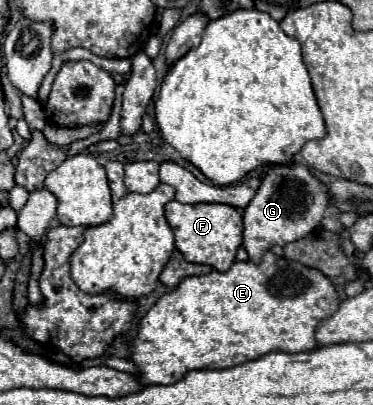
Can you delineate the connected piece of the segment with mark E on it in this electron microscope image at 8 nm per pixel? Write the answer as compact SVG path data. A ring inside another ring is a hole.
M268 250L264 256L262 256L262 262L260 264L254 264L254 262L234 262L232 268L228 272L210 272L210 274L204 274L204 276L190 276L190 278L184 278L184 282L180 282L180 286L176 286L170 294L164 294L152 308L150 312L142 318L140 322L140 330L138 330L138 338L134 340L132 344L132 362L138 366L140 370L140 376L138 380L144 382L144 384L176 384L180 382L188 372L192 370L216 370L216 368L232 368L232 366L238 366L238 364L244 364L244 362L250 362L250 360L258 360L262 356L266 356L268 352L274 352L274 350L282 350L282 348L288 348L288 352L304 352L304 350L314 350L318 348L318 342L316 342L316 326L326 320L328 316L332 316L340 306L340 298L338 298L338 292L334 288L334 284L330 282L328 276L324 276L320 270L316 268L308 268L300 262L294 262L294 260L286 260L286 258L278 258L272 250Z

